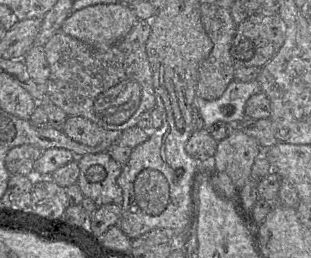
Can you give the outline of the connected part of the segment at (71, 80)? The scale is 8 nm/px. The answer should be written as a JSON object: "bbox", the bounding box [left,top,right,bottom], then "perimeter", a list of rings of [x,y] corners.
{"bbox":[44,20,156,136],"perimeter":[[[137,20],[131,31],[106,51],[98,51],[61,31],[55,33],[44,46],[50,67],[46,99],[61,108],[67,116],[80,116],[94,122],[107,131],[109,136],[118,136],[122,131],[137,126],[140,116],[156,106],[152,71],[146,52],[150,31],[150,21]]]}

